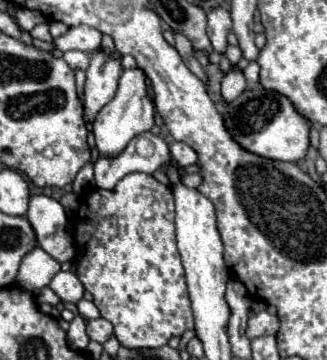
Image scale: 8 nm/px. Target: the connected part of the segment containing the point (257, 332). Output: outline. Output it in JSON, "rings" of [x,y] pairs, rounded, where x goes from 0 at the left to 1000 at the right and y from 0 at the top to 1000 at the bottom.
{"rings":[[[761,858],[761,892],[755,892],[755,919],[749,919],[761,942],[798,936],[798,931],[847,931],[847,919],[853,919],[847,875],[829,875],[817,864],[780,869],[774,858]]]}

